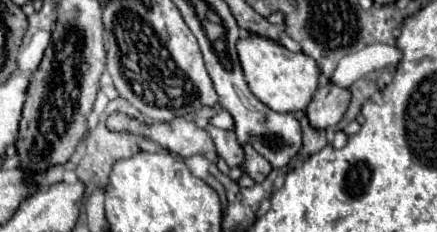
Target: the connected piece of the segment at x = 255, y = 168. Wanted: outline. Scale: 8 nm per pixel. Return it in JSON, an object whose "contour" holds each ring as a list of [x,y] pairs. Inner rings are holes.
{"contour":[[[242,145],[244,149],[244,161],[240,163],[240,169],[244,173],[248,173],[254,181],[264,181],[266,175],[272,171],[272,165],[268,165],[268,161],[264,157],[260,157],[260,153],[256,153],[256,149],[252,145]]]}

